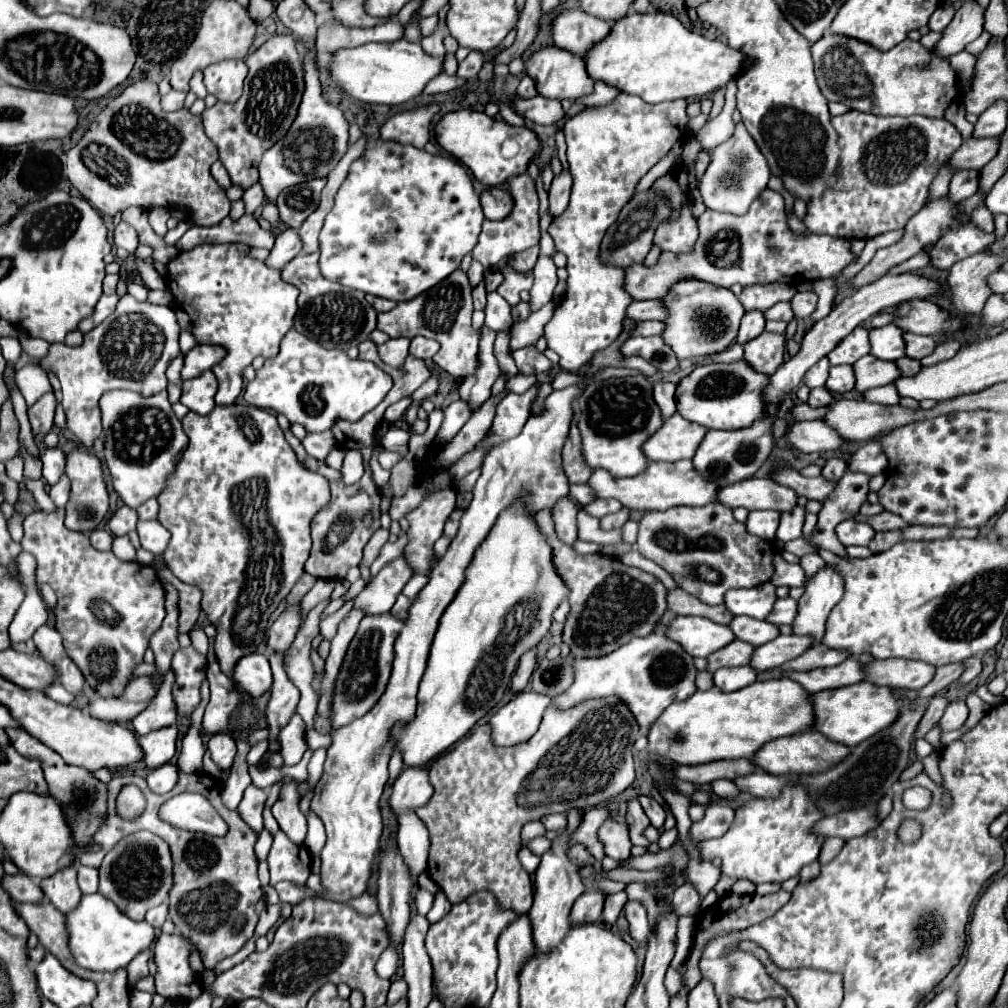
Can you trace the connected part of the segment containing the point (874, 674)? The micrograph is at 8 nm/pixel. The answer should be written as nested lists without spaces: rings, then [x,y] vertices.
[[[886,659],[866,665],[866,673],[870,673],[868,681],[876,685],[922,689],[934,679],[936,667],[916,659]]]

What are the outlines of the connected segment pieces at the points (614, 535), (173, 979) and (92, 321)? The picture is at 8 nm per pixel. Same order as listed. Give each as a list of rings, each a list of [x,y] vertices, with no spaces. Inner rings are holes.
[[[578,513],[578,539],[582,541],[592,541],[598,545],[616,545],[618,547],[618,555],[624,551],[630,551],[632,545],[624,545],[620,541],[620,531],[614,529],[610,533],[598,529],[598,519],[594,519],[588,513]]]
[[[162,933],[156,941],[154,953],[156,953],[156,993],[174,1001],[184,997],[184,1001],[192,1001],[202,995],[204,987],[194,975],[190,967],[190,953],[196,951],[196,945],[188,941],[186,937],[172,933]]]
[[[102,295],[98,305],[96,305],[96,311],[92,317],[88,317],[86,321],[82,321],[80,325],[80,331],[82,333],[88,333],[90,329],[94,329],[96,325],[100,325],[114,309],[116,309],[116,303],[118,303],[118,295]]]

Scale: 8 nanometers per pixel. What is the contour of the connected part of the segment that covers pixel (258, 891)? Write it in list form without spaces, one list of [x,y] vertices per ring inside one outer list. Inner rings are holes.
[[[180,771],[176,787],[168,795],[156,795],[148,789],[148,785],[142,777],[134,777],[134,775],[114,777],[108,783],[108,813],[106,813],[106,819],[102,821],[100,829],[92,837],[92,845],[96,849],[90,849],[90,853],[84,853],[80,863],[88,865],[88,867],[100,867],[104,855],[112,849],[112,845],[116,845],[122,837],[132,835],[136,831],[142,831],[142,829],[156,833],[158,837],[162,837],[170,845],[172,863],[174,863],[174,873],[172,873],[174,885],[170,889],[170,913],[168,913],[168,917],[174,921],[176,931],[186,935],[188,939],[192,939],[198,945],[198,951],[200,951],[200,957],[202,957],[202,963],[204,963],[206,969],[212,969],[224,957],[238,953],[244,947],[244,943],[252,937],[254,927],[258,923],[258,917],[260,917],[262,909],[266,907],[266,901],[264,901],[260,881],[258,881],[258,859],[256,859],[256,853],[254,853],[254,845],[258,841],[258,835],[248,827],[248,823],[244,823],[244,819],[238,815],[238,811],[230,811],[222,805],[218,779],[214,779],[214,777],[210,777],[202,771],[192,773],[192,775]],[[128,783],[138,785],[142,789],[146,801],[148,801],[144,815],[134,819],[134,821],[120,819],[116,815],[116,807],[114,807],[116,793],[120,793],[120,789]],[[184,791],[202,793],[216,807],[216,811],[228,823],[228,833],[224,837],[180,831],[180,829],[174,829],[172,825],[166,825],[158,819],[158,807],[164,803],[164,797],[174,797],[174,795],[184,793]],[[238,915],[246,915],[248,923],[242,929],[242,933],[234,937],[232,923],[236,921]]]

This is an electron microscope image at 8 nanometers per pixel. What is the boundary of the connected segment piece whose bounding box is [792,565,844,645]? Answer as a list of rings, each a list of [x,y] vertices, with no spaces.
[[[826,565],[806,585],[804,595],[798,601],[798,615],[792,623],[792,633],[814,637],[814,645],[822,643],[828,615],[842,595],[844,581],[840,573],[836,573],[832,565]]]

